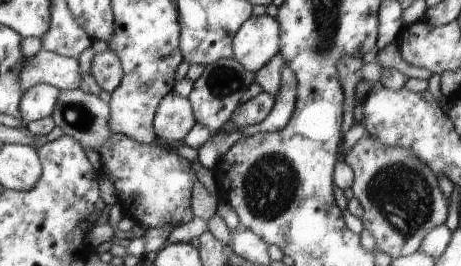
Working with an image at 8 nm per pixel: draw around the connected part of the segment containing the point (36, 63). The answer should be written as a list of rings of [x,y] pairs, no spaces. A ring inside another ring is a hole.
[[[43,47],[34,57],[25,58],[20,73],[20,88],[24,92],[35,84],[49,84],[60,90],[74,90],[79,88],[81,80],[78,58],[70,58],[49,52]]]

